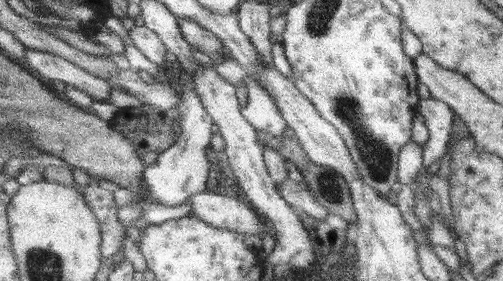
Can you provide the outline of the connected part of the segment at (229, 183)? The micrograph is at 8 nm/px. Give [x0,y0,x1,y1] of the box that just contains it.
[207,150,244,198]

